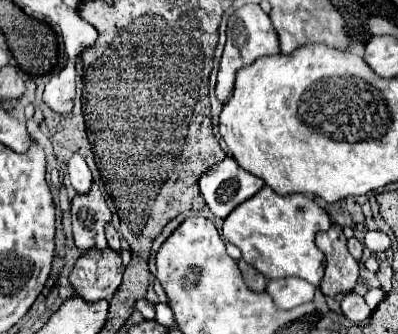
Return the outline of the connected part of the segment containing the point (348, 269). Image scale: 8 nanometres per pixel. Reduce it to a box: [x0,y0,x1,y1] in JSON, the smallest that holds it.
[315,223,359,295]

